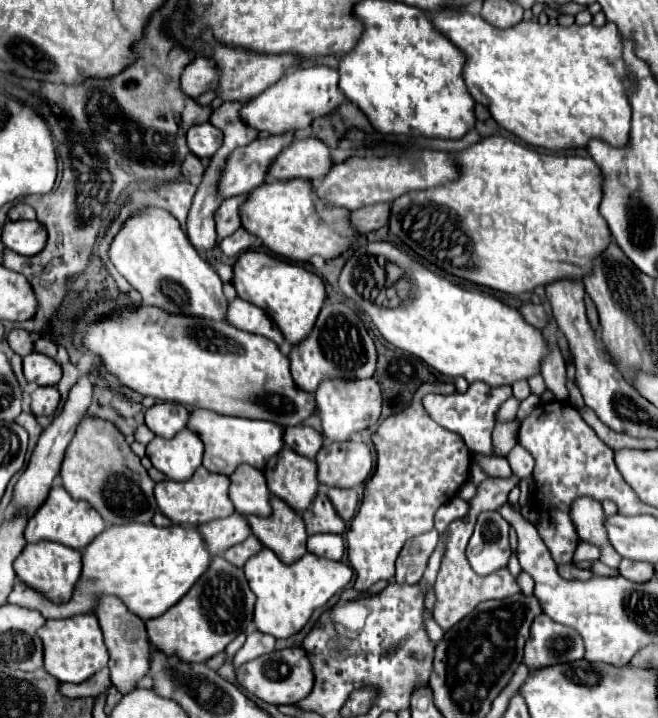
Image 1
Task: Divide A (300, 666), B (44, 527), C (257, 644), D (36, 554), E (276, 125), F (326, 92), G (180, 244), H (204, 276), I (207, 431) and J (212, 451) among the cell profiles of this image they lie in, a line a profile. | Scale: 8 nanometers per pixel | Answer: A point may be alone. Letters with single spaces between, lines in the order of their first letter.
A
B
C
D
E F
G H
I J

